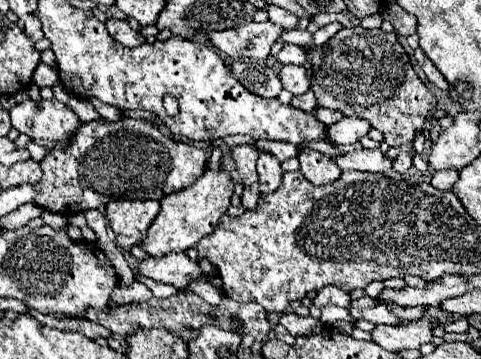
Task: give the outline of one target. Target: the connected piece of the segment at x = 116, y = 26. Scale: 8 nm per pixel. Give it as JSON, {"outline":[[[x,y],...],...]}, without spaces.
{"outline":[[[108,19],[104,25],[106,25],[108,33],[110,33],[118,43],[122,43],[122,45],[126,45],[126,47],[138,47],[138,45],[142,45],[142,43],[146,41],[146,39],[144,39],[138,31],[134,31],[126,21]]]}

